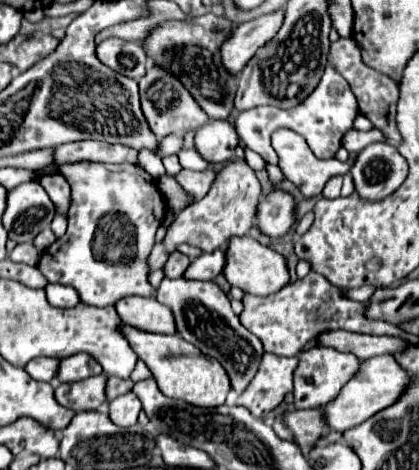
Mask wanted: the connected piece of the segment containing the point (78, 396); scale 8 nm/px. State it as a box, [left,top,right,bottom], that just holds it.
[55,375,105,411]

